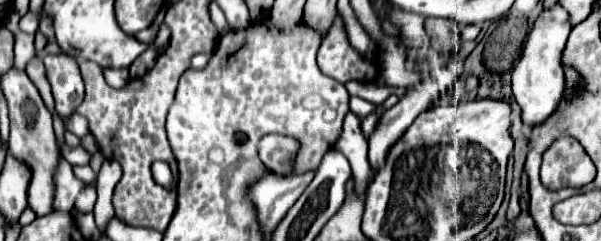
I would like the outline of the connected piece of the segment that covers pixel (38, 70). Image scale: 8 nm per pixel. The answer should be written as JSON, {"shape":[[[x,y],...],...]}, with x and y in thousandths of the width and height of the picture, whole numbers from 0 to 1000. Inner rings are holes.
{"shape":[[[57,228],[53,253],[43,270],[43,311],[50,320],[50,336],[60,353],[60,369],[67,378],[77,444],[83,452],[83,469],[90,469],[90,411],[87,411],[87,369],[83,369],[83,344],[80,344],[80,320],[77,320],[77,286],[73,286],[73,261],[70,261],[70,237]]]}

